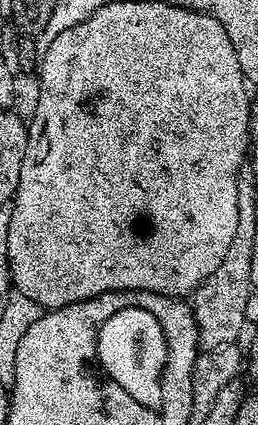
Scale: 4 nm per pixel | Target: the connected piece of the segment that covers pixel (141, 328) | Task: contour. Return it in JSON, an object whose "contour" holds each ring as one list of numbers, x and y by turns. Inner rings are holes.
{"contour":[[124,307,109,317,97,334,97,357,104,374,131,393,139,405,154,409,160,408,165,399,161,374,165,371,165,362,171,358,167,331,161,328,157,317,142,307]]}

